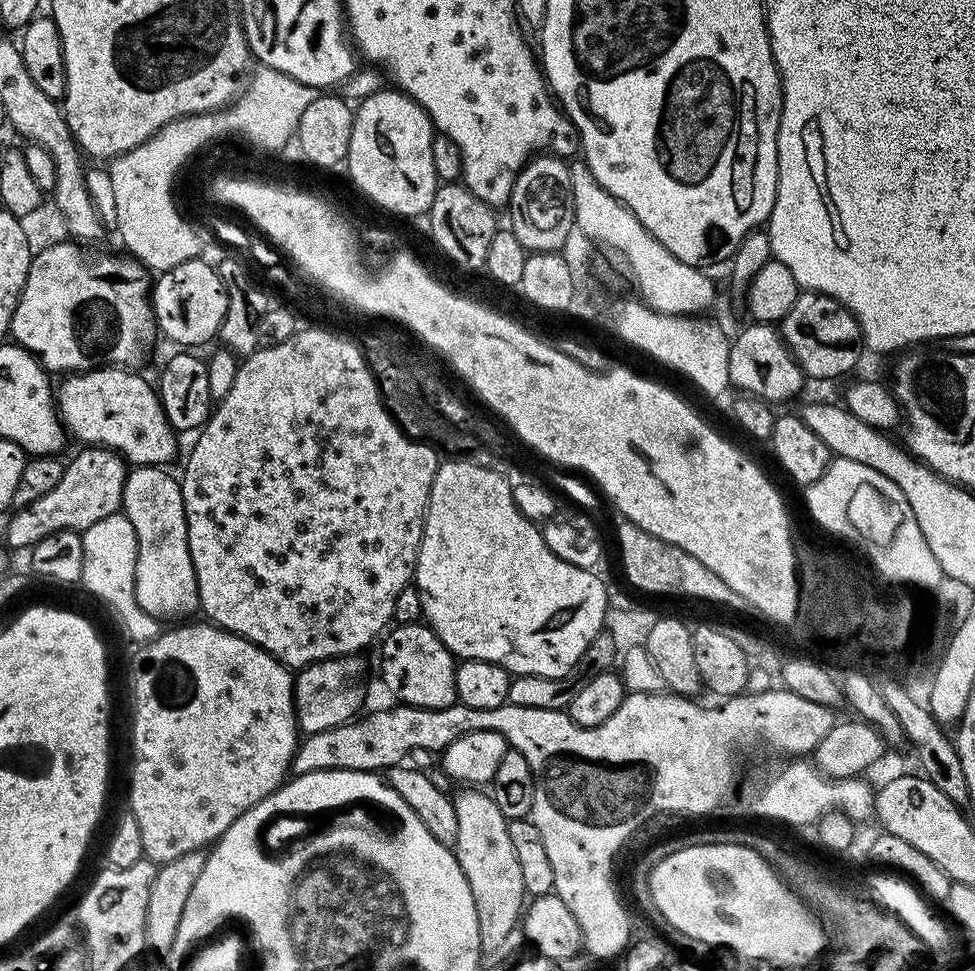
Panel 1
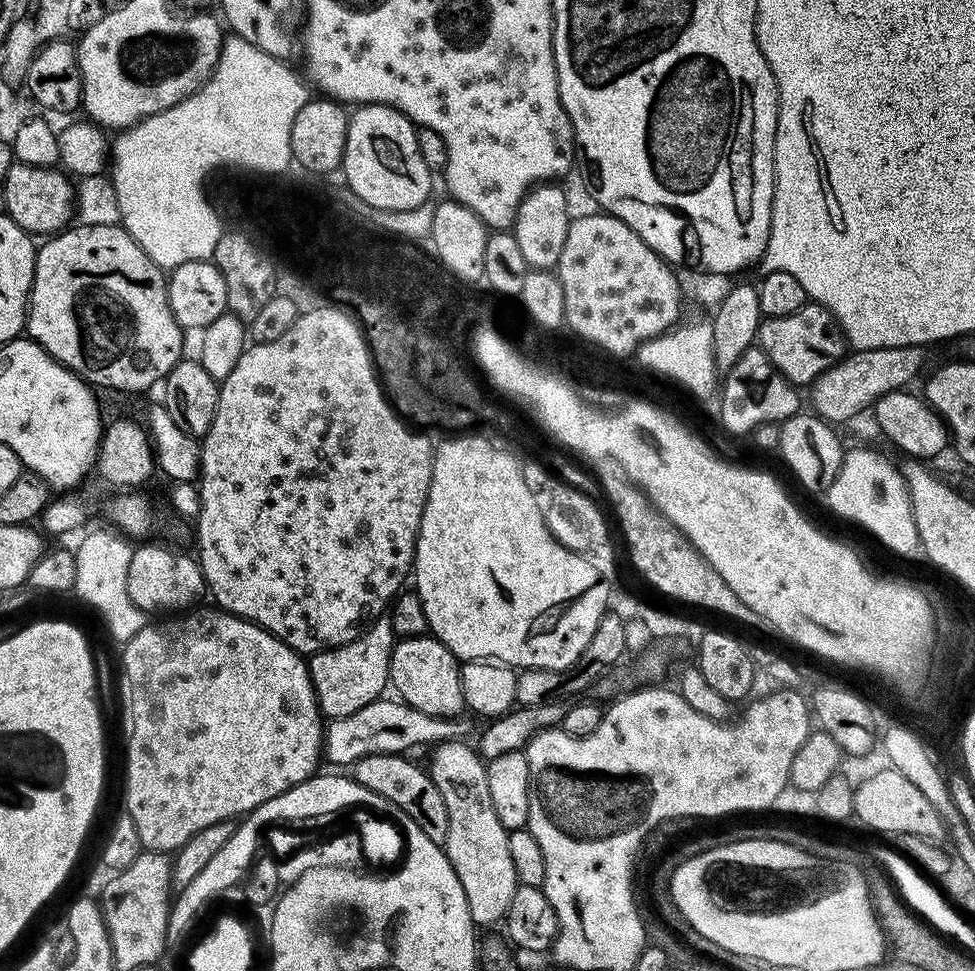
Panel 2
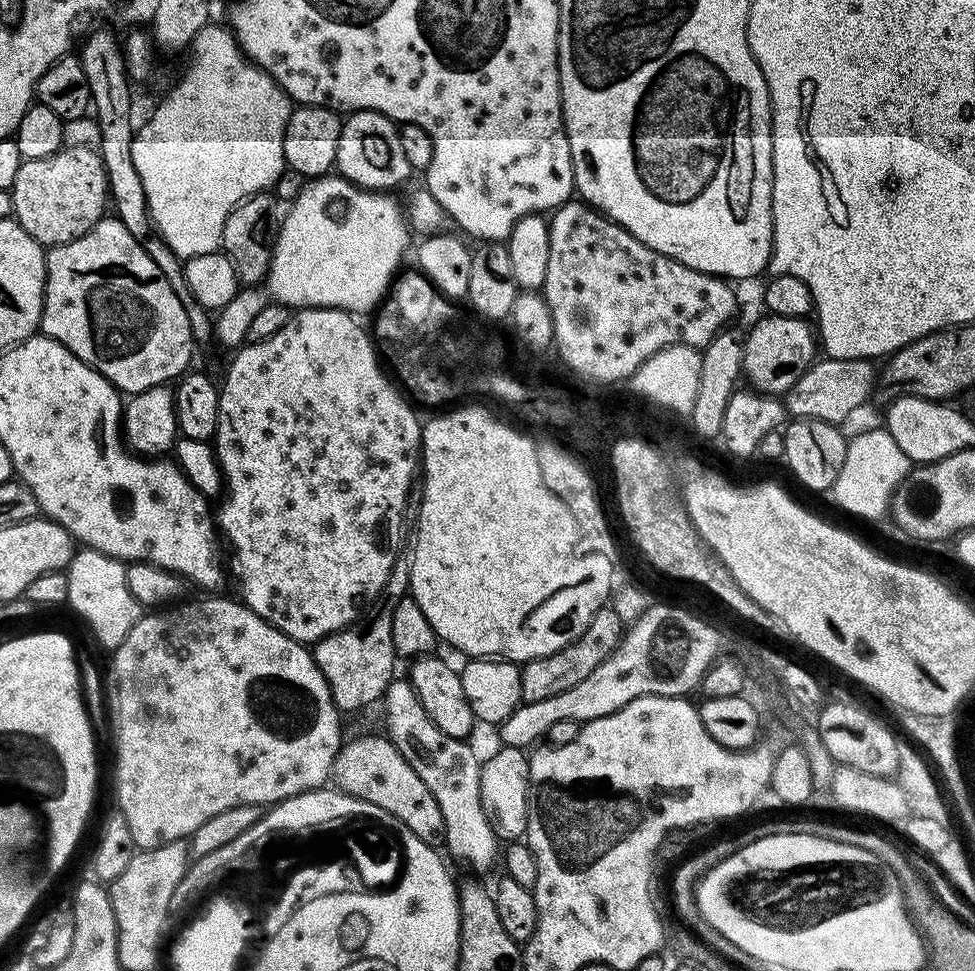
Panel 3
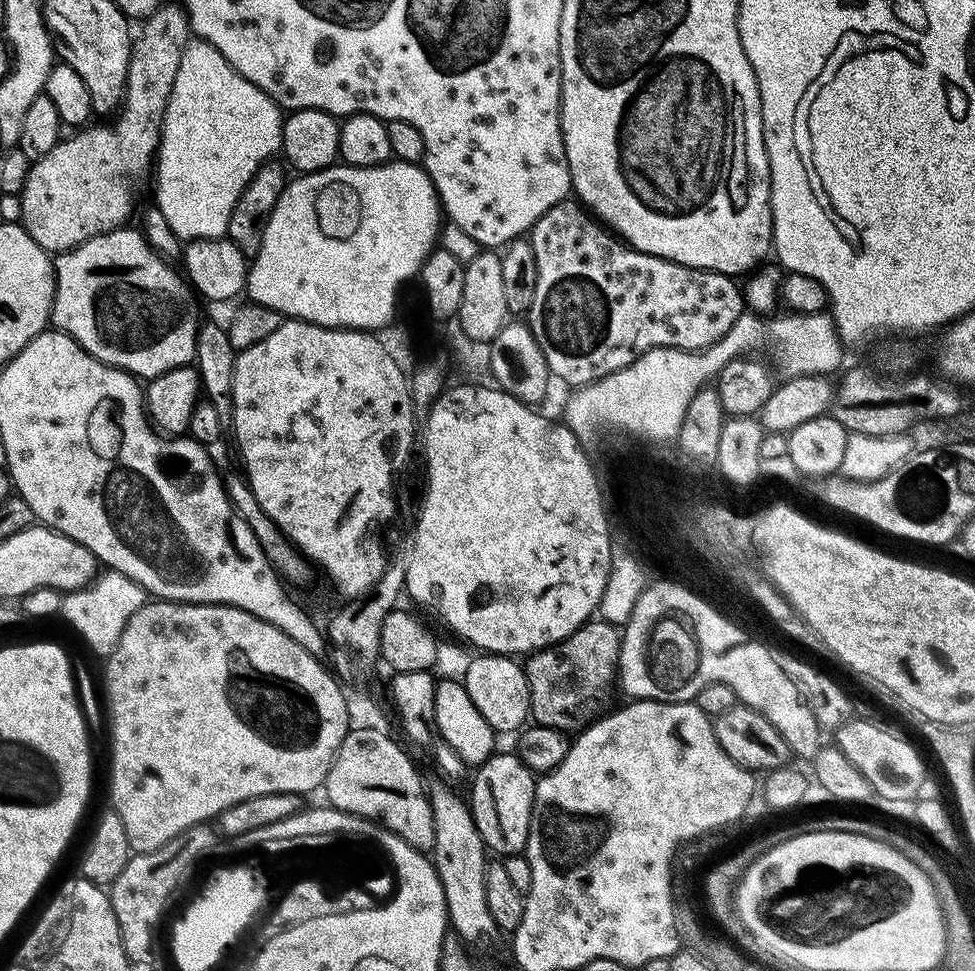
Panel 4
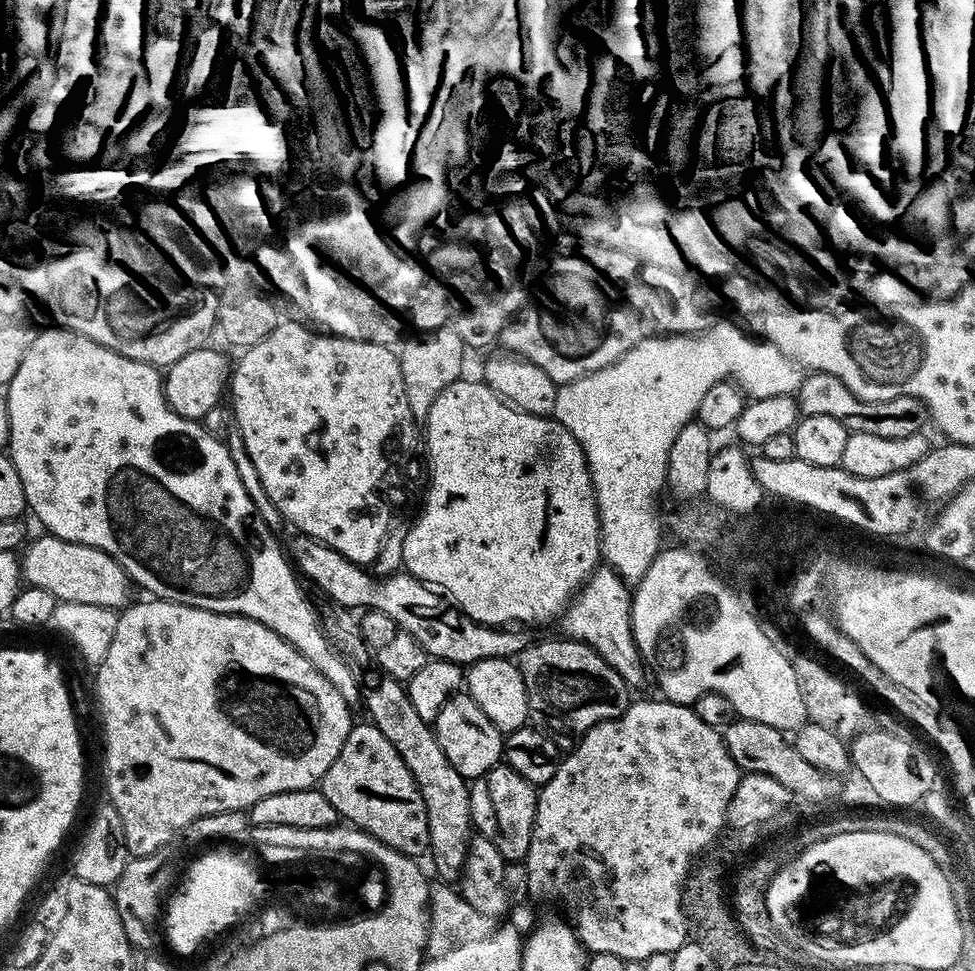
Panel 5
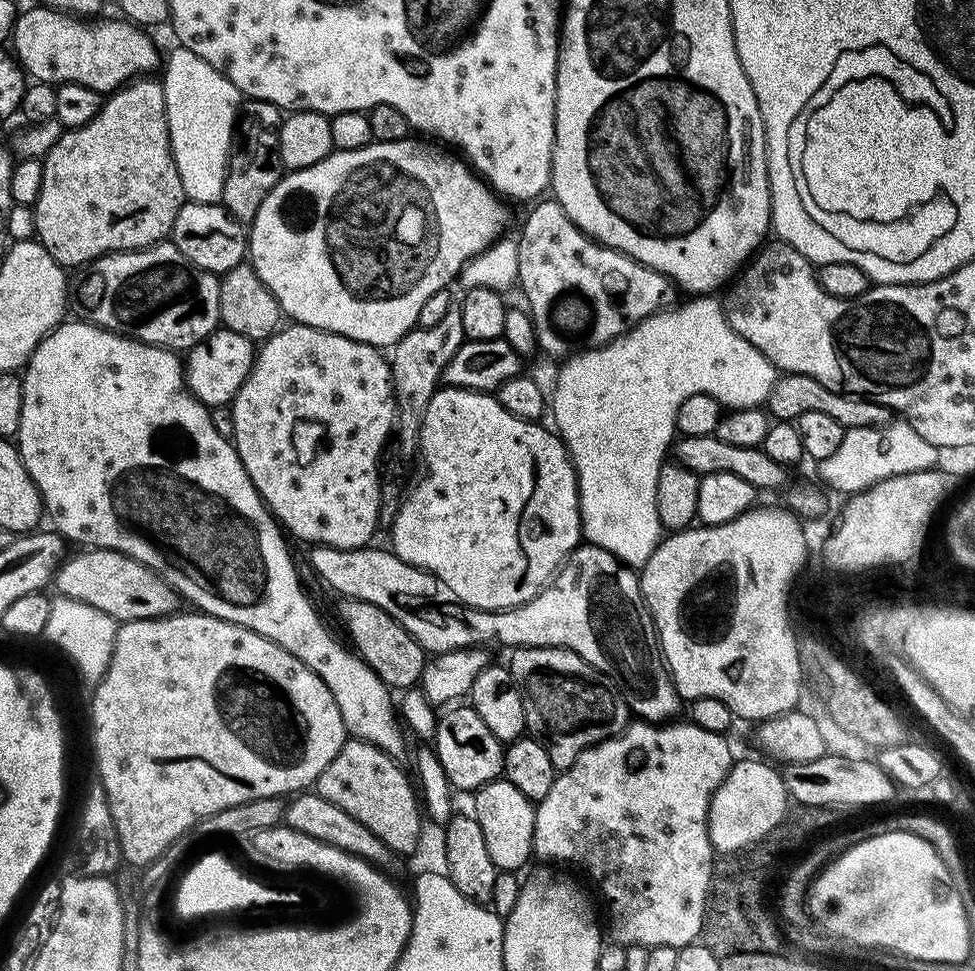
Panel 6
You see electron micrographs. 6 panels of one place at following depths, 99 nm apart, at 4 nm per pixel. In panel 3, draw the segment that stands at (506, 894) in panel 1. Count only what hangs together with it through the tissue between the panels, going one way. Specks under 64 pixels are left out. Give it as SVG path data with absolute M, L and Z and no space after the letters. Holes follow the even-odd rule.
M394 678L388 684L388 688L384 695L384 703L386 702L386 729L387 737L395 748L404 758L406 762L413 766L414 772L418 774L418 778L425 782L426 788L430 790L435 801L438 802L440 811L442 812L445 847L458 860L468 864L472 869L482 872L488 869L497 861L500 850L500 842L496 839L493 828L490 826L489 819L486 818L485 812L482 810L481 804L481 759L472 750L471 743L460 739L451 739L448 734L442 733L442 730L434 726L432 720L425 712L425 708L421 706L420 700L413 689L409 679Z

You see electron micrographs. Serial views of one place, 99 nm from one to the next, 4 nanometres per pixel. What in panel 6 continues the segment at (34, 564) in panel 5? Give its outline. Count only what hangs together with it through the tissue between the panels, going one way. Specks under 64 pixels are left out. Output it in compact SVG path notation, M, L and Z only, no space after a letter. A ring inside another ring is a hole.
M92 548L80 550L77 556L69 555L64 563L56 569L54 588L61 597L78 602L86 602L94 606L94 610L102 610L117 622L126 620L153 620L159 616L173 615L181 607L182 601L175 590L158 574L154 574L142 562L130 558L121 552L109 548Z

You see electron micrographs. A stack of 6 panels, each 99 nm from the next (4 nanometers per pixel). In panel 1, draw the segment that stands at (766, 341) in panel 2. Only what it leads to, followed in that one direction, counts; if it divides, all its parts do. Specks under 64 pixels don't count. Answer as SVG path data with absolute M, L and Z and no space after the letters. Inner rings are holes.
M801 291L784 315L782 335L809 381L836 380L846 375L862 353L862 333L852 311L821 292Z

